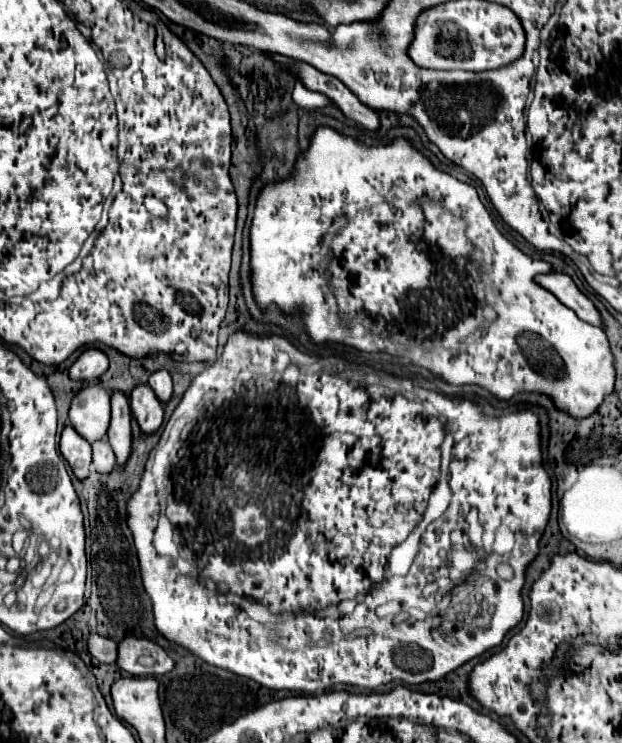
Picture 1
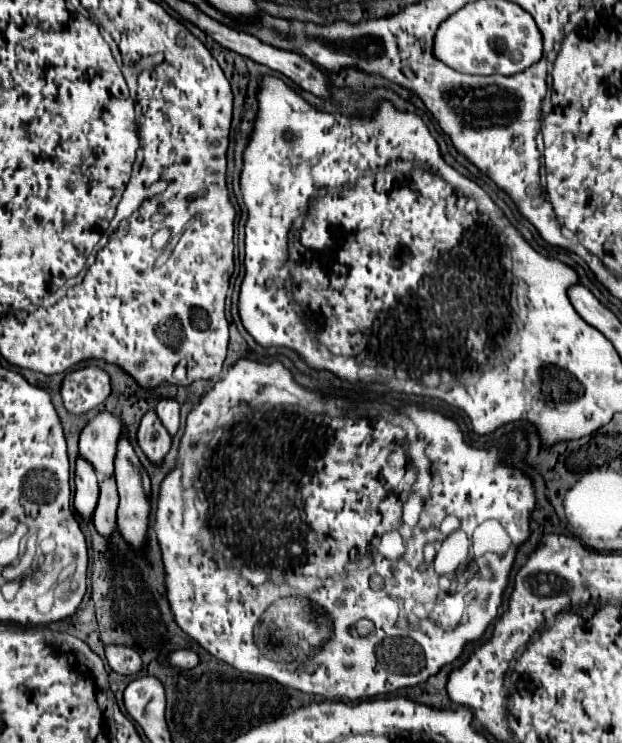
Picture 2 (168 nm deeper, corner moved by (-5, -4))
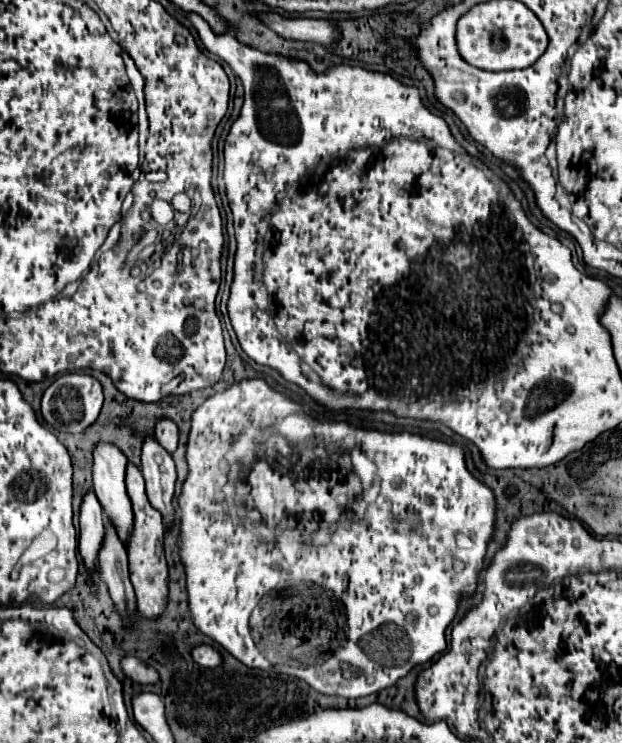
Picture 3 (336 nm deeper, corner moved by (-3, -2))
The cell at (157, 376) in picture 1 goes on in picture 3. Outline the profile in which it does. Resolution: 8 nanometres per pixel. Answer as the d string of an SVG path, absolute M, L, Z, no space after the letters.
M162 417L162 419L158 419L154 433L156 433L158 443L160 443L168 453L174 453L174 449L176 449L176 445L178 445L178 427L176 427L176 423L174 423L172 419Z

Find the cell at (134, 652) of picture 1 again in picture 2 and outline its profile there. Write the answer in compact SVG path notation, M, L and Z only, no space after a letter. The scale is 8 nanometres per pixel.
M184 649L184 651L176 651L172 653L172 657L168 657L170 665L174 667L182 667L182 669L192 669L200 663L200 657L196 651L190 651L190 649Z

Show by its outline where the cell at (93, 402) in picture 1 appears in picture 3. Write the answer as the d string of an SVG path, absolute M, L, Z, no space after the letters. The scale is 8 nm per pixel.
M96 443L92 449L94 465L92 465L92 483L94 493L106 515L114 521L120 539L128 537L132 525L132 507L124 487L124 471L126 471L126 455L114 443Z

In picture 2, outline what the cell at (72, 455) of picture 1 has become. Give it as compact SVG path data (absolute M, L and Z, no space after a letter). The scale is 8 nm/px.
M82 457L76 459L76 491L74 491L74 509L84 521L92 519L92 513L98 503L98 477L92 473L92 467L86 465Z

